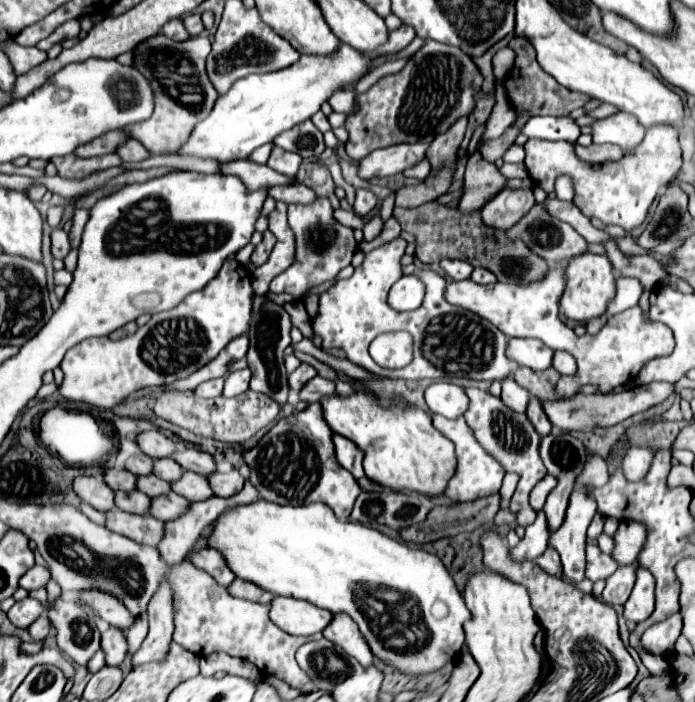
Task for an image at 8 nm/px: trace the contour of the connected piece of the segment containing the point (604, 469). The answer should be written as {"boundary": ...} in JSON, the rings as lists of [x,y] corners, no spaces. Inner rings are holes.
{"boundary":[[[588,452],[588,460],[584,464],[584,472],[580,474],[580,478],[576,478],[576,482],[582,484],[592,484],[592,486],[604,486],[608,482],[608,464],[604,458],[600,458],[598,454]]]}

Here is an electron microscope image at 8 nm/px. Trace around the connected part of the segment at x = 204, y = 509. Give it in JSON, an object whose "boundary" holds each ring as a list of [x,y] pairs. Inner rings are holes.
{"boundary":[[[246,484],[244,490],[232,498],[212,496],[202,502],[190,502],[192,508],[188,508],[184,516],[178,516],[176,520],[166,522],[164,540],[160,540],[158,544],[162,558],[168,564],[182,562],[212,520],[216,520],[226,508],[232,508],[236,504],[248,504],[248,502],[254,502],[256,498],[258,498],[256,488],[252,484]]]}

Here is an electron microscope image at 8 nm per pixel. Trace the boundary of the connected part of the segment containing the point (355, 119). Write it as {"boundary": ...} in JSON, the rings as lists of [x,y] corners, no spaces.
{"boundary":[[[426,40],[412,60],[398,74],[380,78],[368,92],[358,94],[360,110],[346,120],[350,134],[346,154],[352,160],[362,160],[376,148],[392,144],[430,144],[436,134],[446,132],[458,118],[470,116],[476,108],[474,94],[482,88],[482,74],[472,58],[456,46]]]}

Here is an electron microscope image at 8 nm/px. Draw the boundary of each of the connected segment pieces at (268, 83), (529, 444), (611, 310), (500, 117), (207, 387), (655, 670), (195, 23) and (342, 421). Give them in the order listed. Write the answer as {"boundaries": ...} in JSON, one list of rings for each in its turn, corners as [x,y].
{"boundaries":[[[[400,26],[388,32],[384,48],[376,48],[372,56],[364,56],[362,52],[348,48],[348,44],[340,44],[336,52],[328,56],[302,54],[296,64],[284,70],[268,74],[250,74],[238,80],[228,90],[228,94],[216,100],[216,106],[210,116],[194,128],[190,140],[182,146],[180,154],[214,158],[220,162],[248,158],[258,146],[272,142],[280,132],[286,132],[296,124],[310,120],[322,108],[322,104],[330,100],[332,94],[344,90],[350,84],[356,84],[362,76],[366,76],[378,56],[398,54],[414,40],[414,36],[416,32],[412,26]]],[[[468,388],[466,394],[470,398],[470,408],[464,414],[464,418],[466,418],[466,424],[472,428],[478,444],[484,446],[484,450],[490,456],[496,456],[496,460],[500,460],[500,464],[504,464],[506,472],[514,472],[520,476],[516,492],[510,500],[510,512],[516,514],[518,526],[526,528],[536,518],[536,512],[528,504],[528,494],[546,476],[546,468],[544,468],[544,464],[540,460],[540,452],[538,452],[542,436],[538,436],[538,432],[534,430],[534,426],[530,424],[526,414],[512,412],[510,408],[504,406],[504,402],[500,398],[494,398],[490,392],[482,392],[478,388]]],[[[616,276],[616,294],[614,298],[608,302],[608,314],[618,314],[624,312],[632,306],[638,304],[642,294],[642,284],[638,278],[630,278],[630,276]]],[[[498,100],[494,104],[494,108],[492,108],[490,118],[486,120],[486,128],[484,128],[484,134],[480,136],[480,142],[486,142],[486,140],[502,136],[502,132],[514,122],[514,118],[516,118],[516,112],[508,106],[508,102]]],[[[214,378],[214,380],[208,380],[204,384],[200,384],[194,394],[200,396],[200,398],[216,398],[222,394],[222,388],[224,388],[224,378]]],[[[644,652],[644,654],[640,654],[640,658],[642,658],[644,666],[650,670],[650,674],[660,676],[660,674],[668,674],[670,672],[670,666],[662,656],[654,656],[650,652]]],[[[198,12],[184,16],[182,22],[184,22],[184,28],[188,30],[190,36],[198,36],[198,34],[204,32],[204,26],[202,26],[202,20],[200,20],[200,14]]],[[[354,392],[348,398],[338,398],[336,394],[322,400],[324,420],[332,432],[352,440],[364,454],[366,476],[394,492],[418,492],[426,496],[444,494],[448,480],[456,474],[454,444],[444,438],[434,426],[426,412],[410,404],[408,410],[402,408],[380,408],[376,396]]]]}

